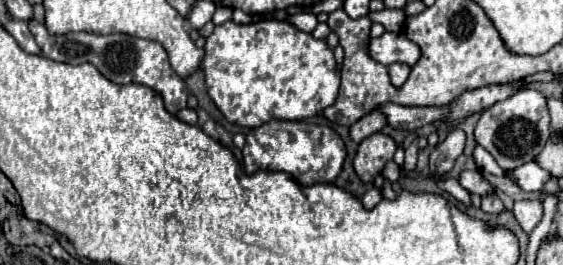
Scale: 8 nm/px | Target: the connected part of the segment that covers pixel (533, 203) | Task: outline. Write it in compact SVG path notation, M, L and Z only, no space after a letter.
M520 200L514 202L514 216L526 234L542 220L542 202L540 200Z

